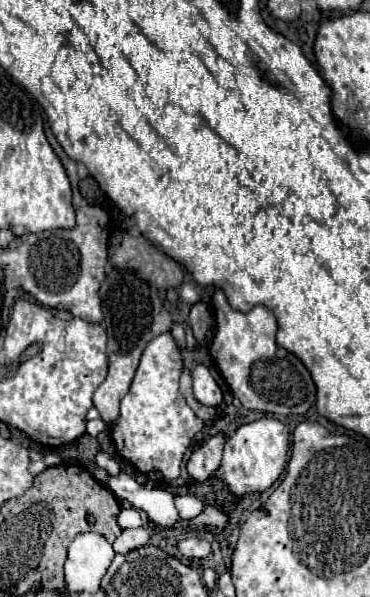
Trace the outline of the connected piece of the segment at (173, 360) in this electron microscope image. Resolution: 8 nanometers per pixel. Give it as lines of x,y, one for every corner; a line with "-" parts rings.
169,332
155,336
143,350
131,388
121,400
119,418
111,426
115,442
121,444
121,456
133,462
139,472
161,484
169,484
179,478
181,462
191,440
195,434
207,434
211,428
211,422
201,420
179,394
181,370
181,350
173,336

